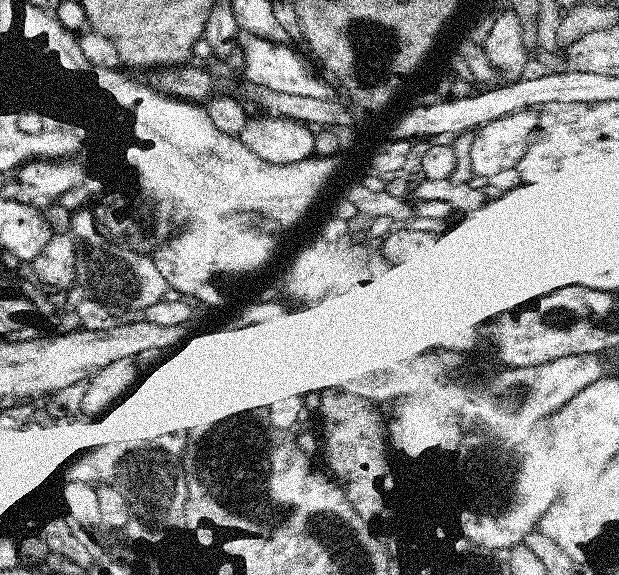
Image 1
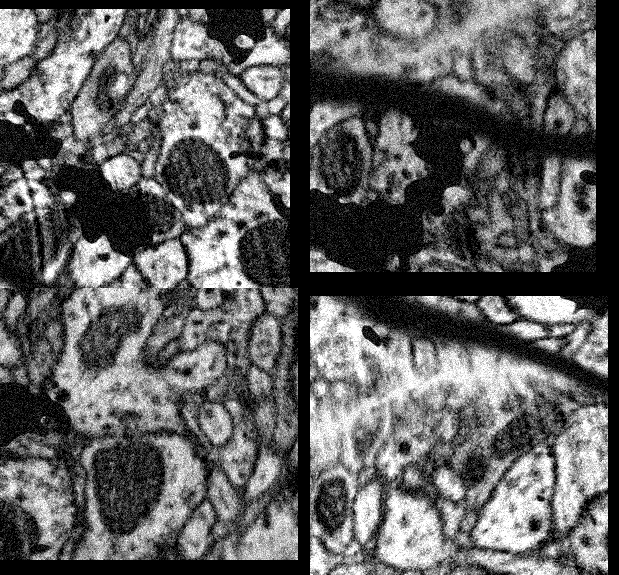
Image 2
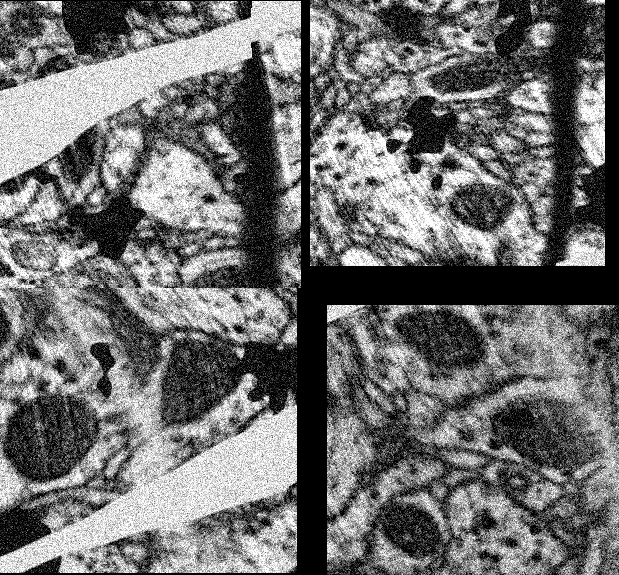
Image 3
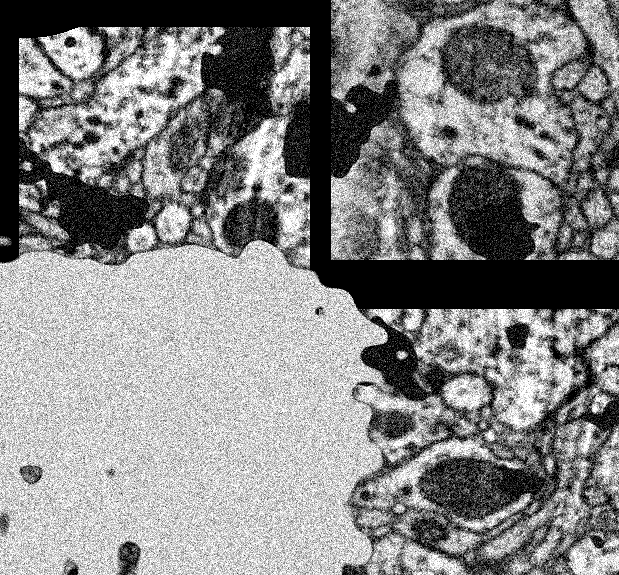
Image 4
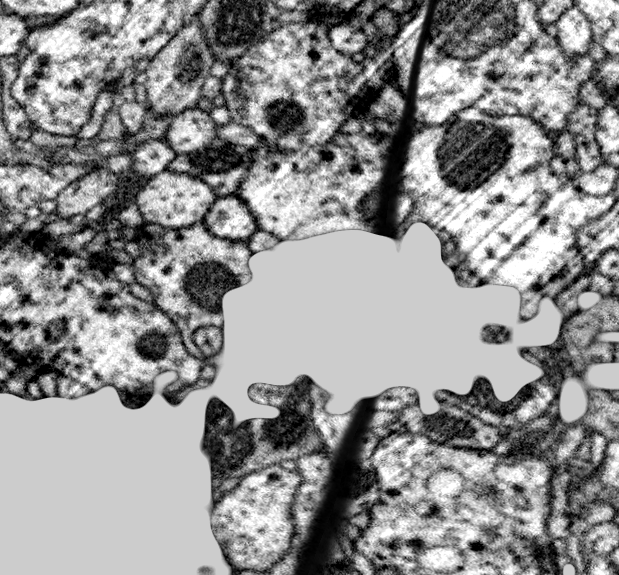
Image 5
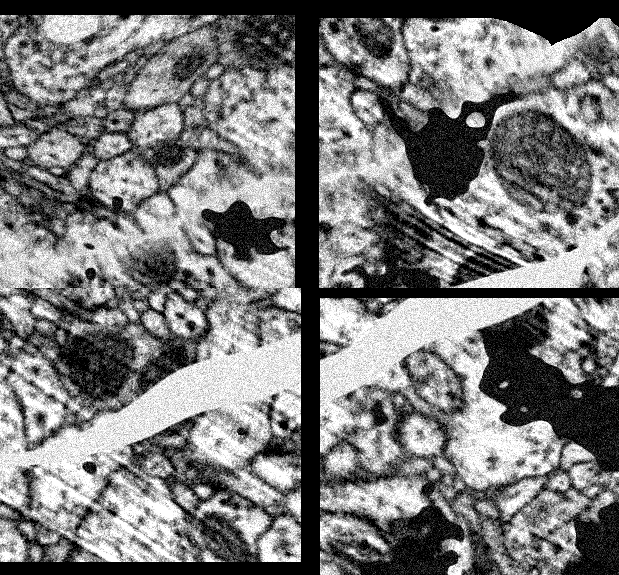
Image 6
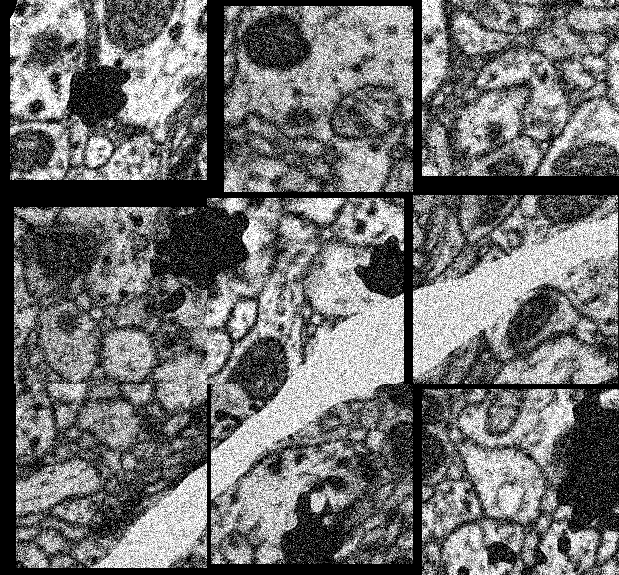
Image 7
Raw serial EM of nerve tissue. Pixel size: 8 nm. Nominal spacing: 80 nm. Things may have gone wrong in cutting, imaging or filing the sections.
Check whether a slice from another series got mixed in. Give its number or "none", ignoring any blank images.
1

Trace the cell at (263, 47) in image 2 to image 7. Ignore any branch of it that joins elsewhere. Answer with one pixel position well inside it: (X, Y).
(31, 159)

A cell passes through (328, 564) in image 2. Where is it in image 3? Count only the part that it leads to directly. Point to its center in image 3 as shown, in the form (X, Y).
(49, 207)

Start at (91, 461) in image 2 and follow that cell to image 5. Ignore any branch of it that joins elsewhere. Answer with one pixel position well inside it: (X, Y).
(482, 176)

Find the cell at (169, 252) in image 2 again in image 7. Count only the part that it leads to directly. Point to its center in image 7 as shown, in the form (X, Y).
(212, 349)

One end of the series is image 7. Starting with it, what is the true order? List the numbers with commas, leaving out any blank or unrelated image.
7, 6, 5, 4, 3, 2

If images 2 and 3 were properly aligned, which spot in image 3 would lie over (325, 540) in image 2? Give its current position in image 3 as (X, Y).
(66, 173)

